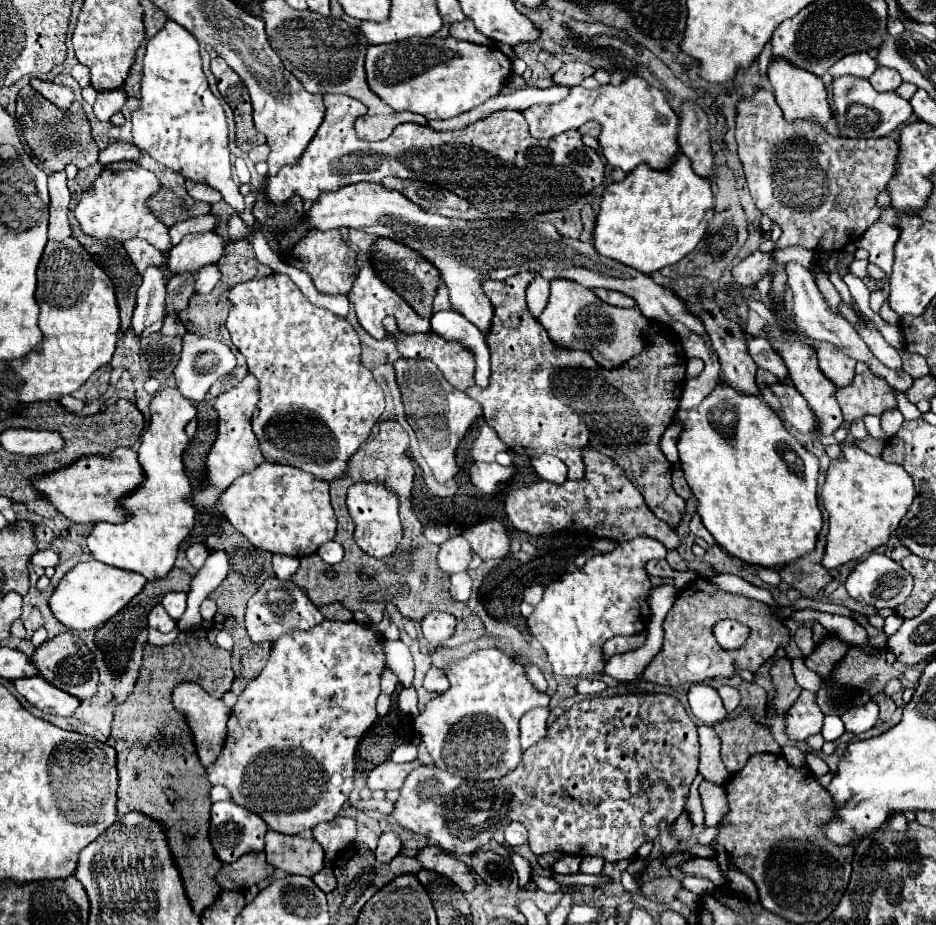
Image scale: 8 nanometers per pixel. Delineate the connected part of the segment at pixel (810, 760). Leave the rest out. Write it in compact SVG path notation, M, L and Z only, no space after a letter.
M807 752L805 758L807 758L807 766L813 770L813 774L815 774L817 778L821 778L821 776L825 774L825 766L827 766L827 764L825 764L817 754L813 754L813 752Z

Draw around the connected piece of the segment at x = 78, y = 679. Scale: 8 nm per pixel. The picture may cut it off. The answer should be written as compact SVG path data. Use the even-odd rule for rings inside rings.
M63 632L63 634L59 634L59 636L55 636L53 640L43 642L43 644L35 650L35 654L33 654L31 660L33 660L35 666L41 670L41 676L43 676L47 682L51 682L53 686L57 686L57 688L73 694L75 698L85 700L85 698L91 698L91 696L97 694L99 670L97 670L97 666L93 664L93 654L91 654L91 650L87 648L87 644L85 644L79 636L75 636L73 632Z

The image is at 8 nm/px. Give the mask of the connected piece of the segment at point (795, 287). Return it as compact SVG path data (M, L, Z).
M789 262L789 264L785 266L785 270L787 270L787 286L789 286L789 292L791 292L791 302L793 302L789 314L795 318L795 324L797 324L809 338L823 340L823 342L831 342L831 344L835 344L839 350L843 350L847 356L851 356L851 358L855 358L855 360L867 362L869 368L871 368L877 376L883 376L883 378L885 378L895 390L899 390L899 392L911 388L913 378L911 378L907 372L903 372L903 370L889 370L887 366L883 366L883 364L869 352L867 344L861 340L861 336L857 334L857 330L855 330L849 322L845 322L845 318L839 318L839 314L835 314L835 312L827 306L827 300L823 298L821 290L817 288L817 284L815 284L815 280L813 280L813 274L811 274L805 266L801 266L801 264L797 264L797 262Z

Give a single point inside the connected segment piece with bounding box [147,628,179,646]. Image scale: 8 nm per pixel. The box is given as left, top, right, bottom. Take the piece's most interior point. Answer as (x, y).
(162, 638)

